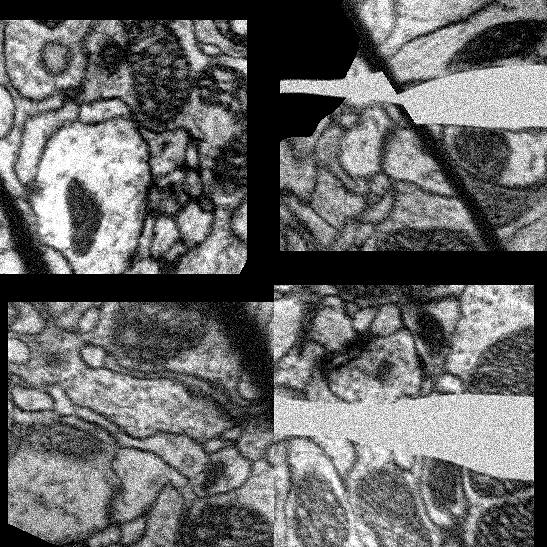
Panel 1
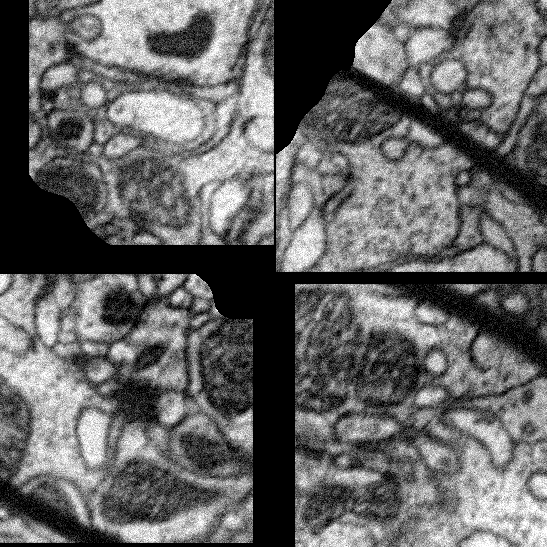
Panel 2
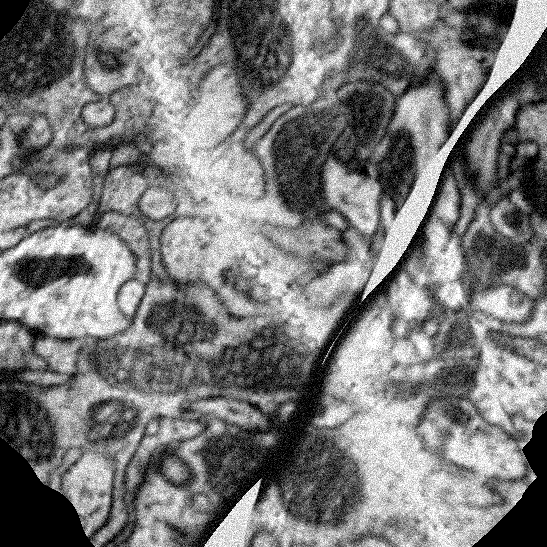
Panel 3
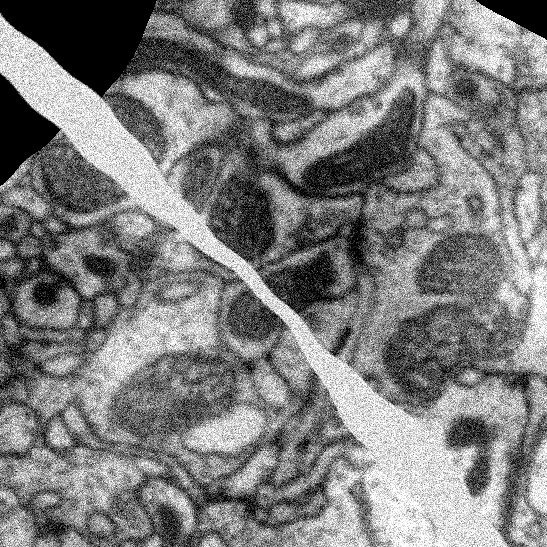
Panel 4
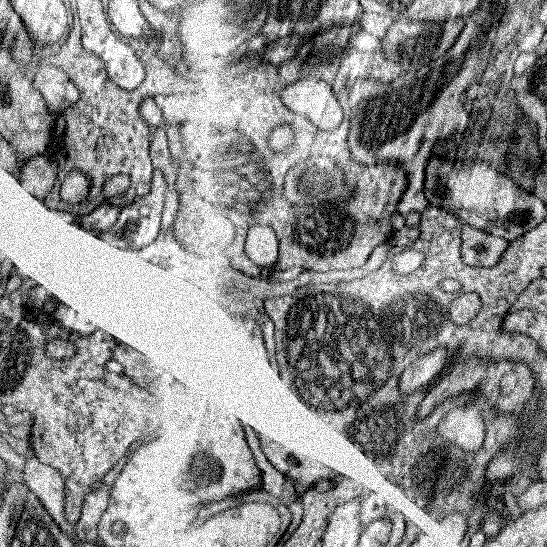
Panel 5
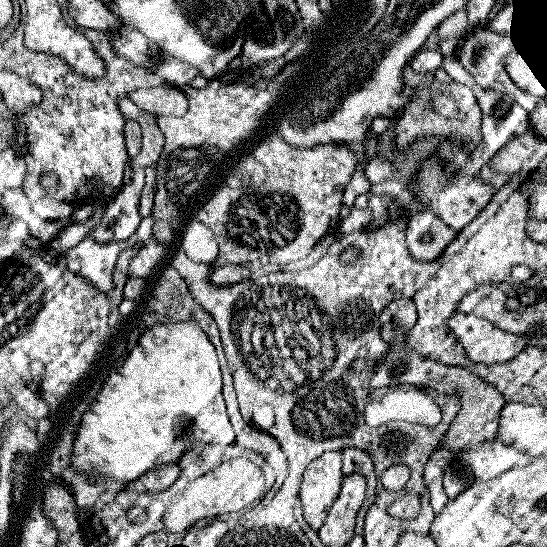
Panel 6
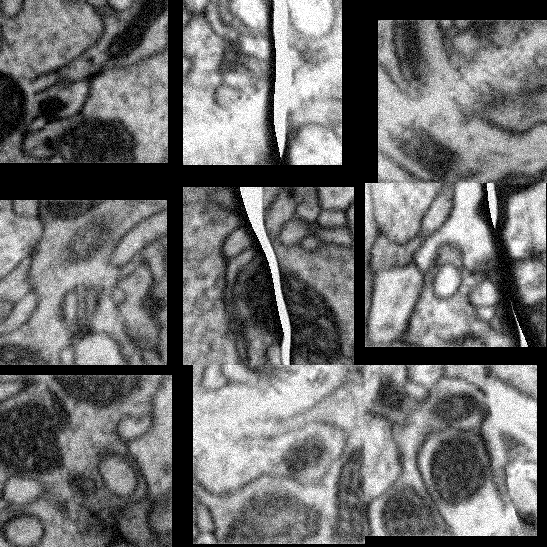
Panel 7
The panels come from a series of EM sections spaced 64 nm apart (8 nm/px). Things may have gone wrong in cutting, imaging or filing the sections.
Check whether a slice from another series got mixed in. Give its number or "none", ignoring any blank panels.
none

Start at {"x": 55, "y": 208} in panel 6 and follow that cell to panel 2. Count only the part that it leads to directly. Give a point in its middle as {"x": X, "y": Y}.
{"x": 410, "y": 83}

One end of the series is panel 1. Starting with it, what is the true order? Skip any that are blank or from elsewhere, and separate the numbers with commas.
1, 3, 7, 4, 2, 5, 6

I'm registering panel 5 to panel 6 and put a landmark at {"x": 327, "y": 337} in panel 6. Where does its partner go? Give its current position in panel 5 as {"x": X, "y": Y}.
{"x": 386, "y": 342}

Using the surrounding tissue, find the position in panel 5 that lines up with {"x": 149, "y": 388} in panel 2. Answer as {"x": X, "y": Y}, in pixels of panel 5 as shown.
{"x": 328, "y": 34}

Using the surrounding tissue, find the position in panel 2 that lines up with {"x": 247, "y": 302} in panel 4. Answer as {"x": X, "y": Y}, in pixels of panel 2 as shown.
{"x": 62, "y": 500}

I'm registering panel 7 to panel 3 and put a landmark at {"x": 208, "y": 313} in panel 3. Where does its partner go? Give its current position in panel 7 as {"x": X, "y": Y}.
{"x": 281, "y": 511}

